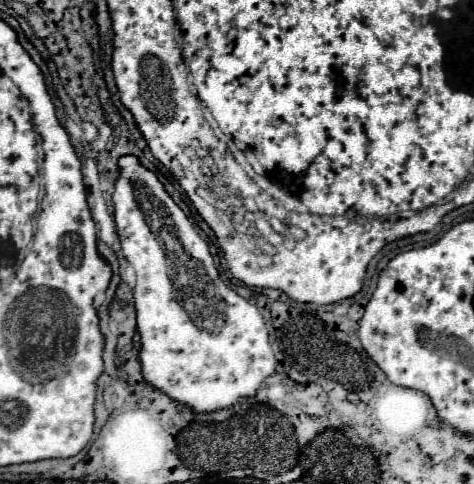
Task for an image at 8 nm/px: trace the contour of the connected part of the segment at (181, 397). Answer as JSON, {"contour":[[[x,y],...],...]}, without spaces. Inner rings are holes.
{"contour":[[[133,155],[121,157],[119,167],[121,175],[113,191],[113,221],[121,241],[121,253],[133,265],[137,275],[133,301],[139,333],[137,357],[143,381],[165,393],[169,399],[187,405],[193,413],[229,409],[241,399],[253,397],[265,379],[275,373],[275,357],[259,309],[219,279],[207,243],[193,229],[187,215],[167,195],[155,173],[145,169]]]}

